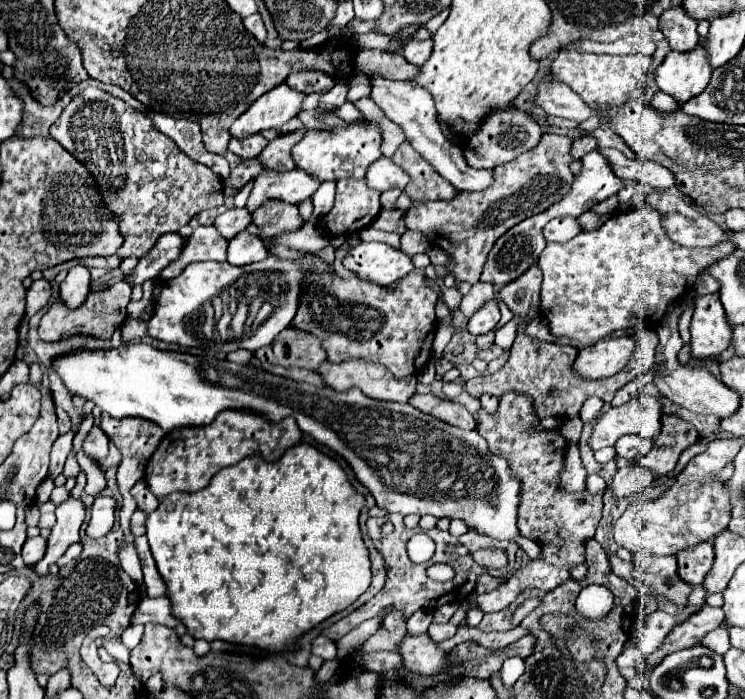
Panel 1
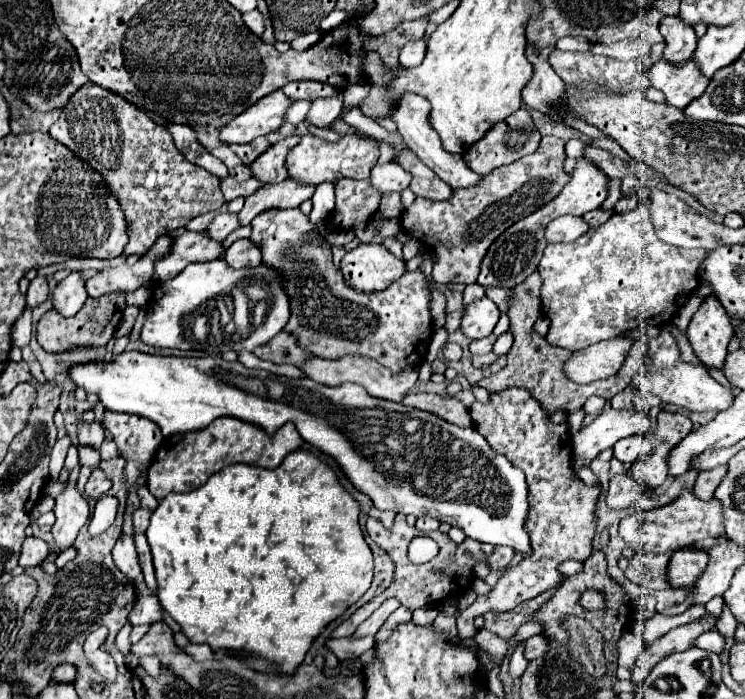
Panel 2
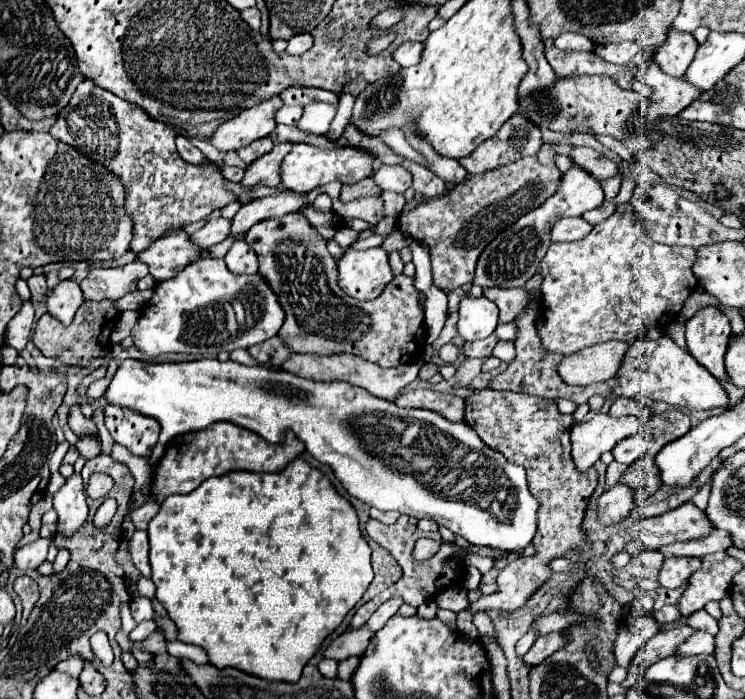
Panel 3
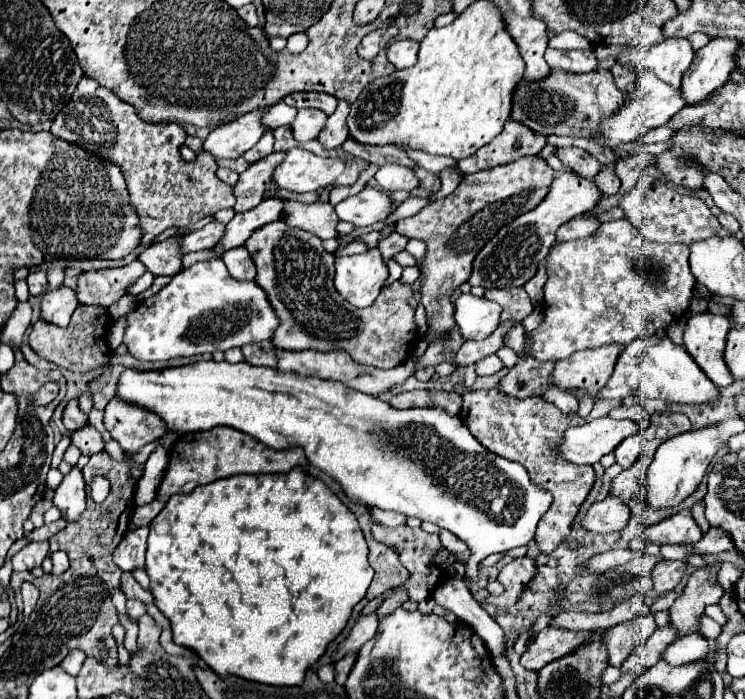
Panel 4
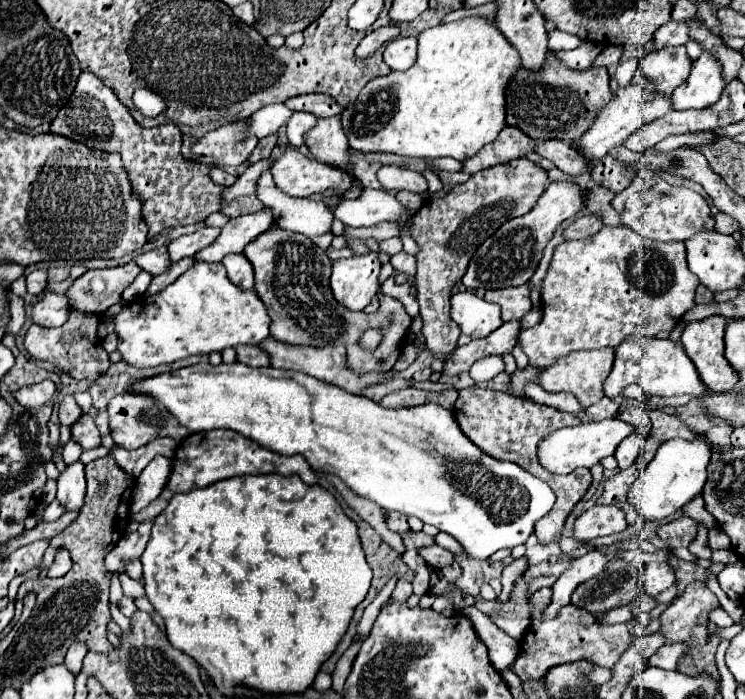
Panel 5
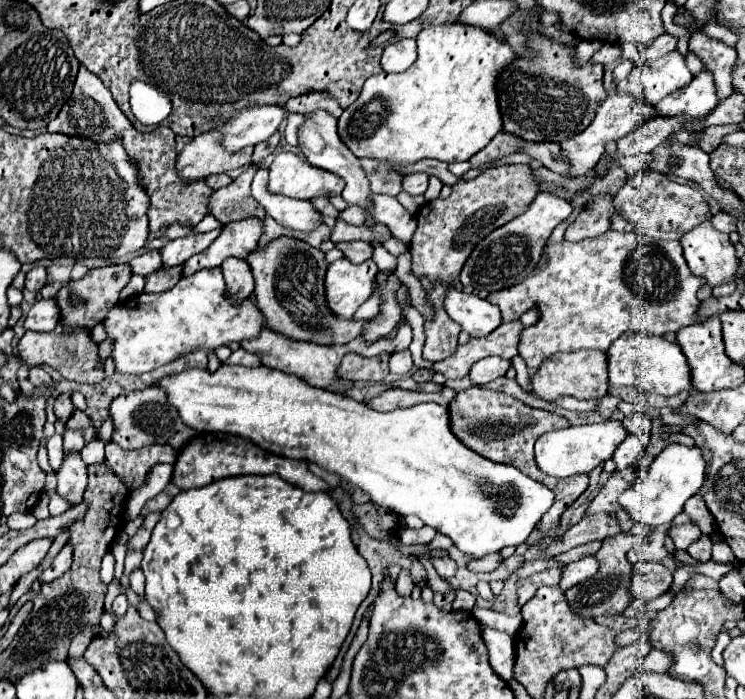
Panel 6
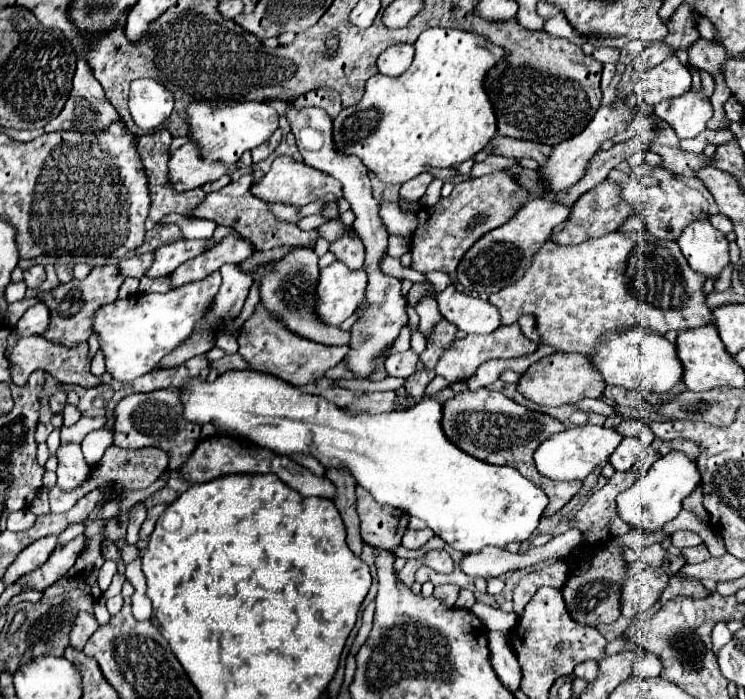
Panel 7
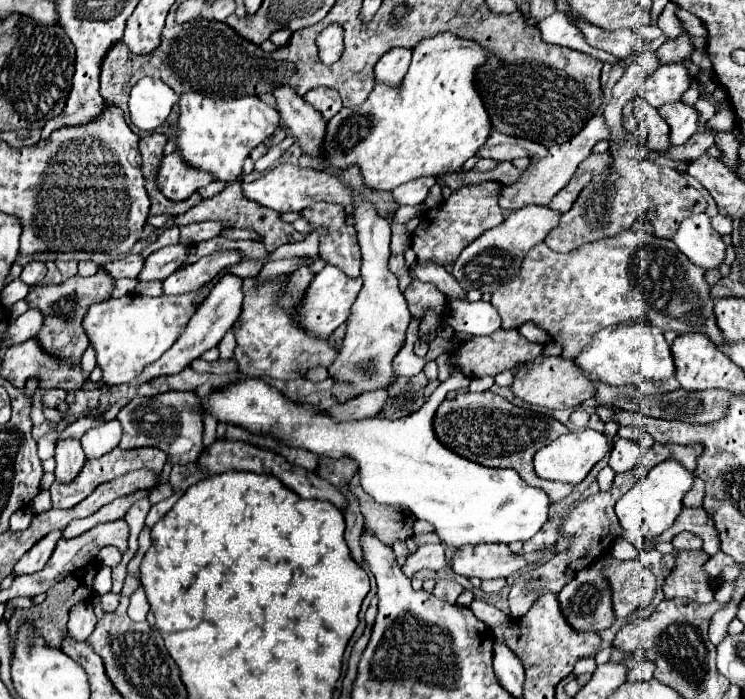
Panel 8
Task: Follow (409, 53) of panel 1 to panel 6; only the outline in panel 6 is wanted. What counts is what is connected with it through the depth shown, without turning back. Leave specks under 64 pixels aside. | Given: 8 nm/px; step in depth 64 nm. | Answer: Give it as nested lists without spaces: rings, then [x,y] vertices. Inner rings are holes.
[[[400,40],[390,44],[382,58],[380,66],[384,72],[404,72],[416,60],[416,40]]]

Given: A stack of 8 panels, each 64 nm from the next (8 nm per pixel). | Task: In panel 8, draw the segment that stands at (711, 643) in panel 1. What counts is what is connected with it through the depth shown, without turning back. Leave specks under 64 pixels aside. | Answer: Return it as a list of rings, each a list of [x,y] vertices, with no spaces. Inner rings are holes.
[[[642,660],[640,664],[636,664],[630,672],[628,672],[628,682],[644,682],[644,680],[652,680],[652,672],[654,672],[654,668],[652,668],[652,664],[648,664],[646,660]]]

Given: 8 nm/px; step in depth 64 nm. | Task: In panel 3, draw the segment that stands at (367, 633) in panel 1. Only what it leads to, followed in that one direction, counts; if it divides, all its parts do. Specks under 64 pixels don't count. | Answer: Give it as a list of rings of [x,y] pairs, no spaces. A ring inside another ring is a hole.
[[[390,598],[390,600],[386,600],[374,614],[372,614],[372,618],[366,622],[374,632],[378,632],[396,612],[398,612],[398,608],[404,604],[404,600],[402,598]]]

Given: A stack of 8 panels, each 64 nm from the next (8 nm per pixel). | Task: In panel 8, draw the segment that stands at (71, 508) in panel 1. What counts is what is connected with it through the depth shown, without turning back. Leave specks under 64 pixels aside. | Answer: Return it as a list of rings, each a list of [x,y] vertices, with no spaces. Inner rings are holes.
[[[66,438],[66,440],[58,440],[56,444],[56,478],[58,480],[72,480],[72,476],[76,476],[76,472],[80,472],[80,468],[86,462],[84,450],[80,448],[80,440],[76,438]]]

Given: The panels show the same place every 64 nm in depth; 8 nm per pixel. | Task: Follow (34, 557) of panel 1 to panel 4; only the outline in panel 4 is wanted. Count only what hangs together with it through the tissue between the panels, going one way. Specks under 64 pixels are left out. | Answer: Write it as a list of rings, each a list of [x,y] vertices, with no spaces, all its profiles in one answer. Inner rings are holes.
[[[30,542],[18,554],[12,556],[12,570],[24,572],[24,570],[32,570],[36,566],[42,566],[48,552],[50,552],[48,542]]]

